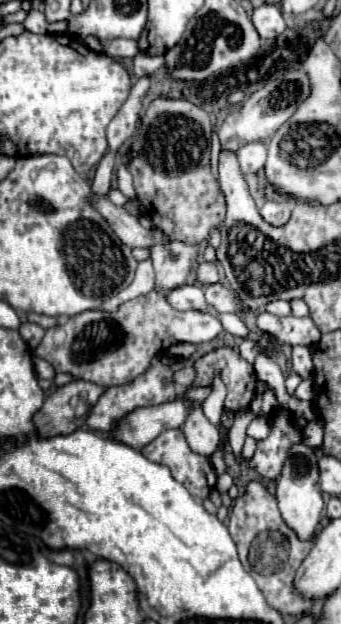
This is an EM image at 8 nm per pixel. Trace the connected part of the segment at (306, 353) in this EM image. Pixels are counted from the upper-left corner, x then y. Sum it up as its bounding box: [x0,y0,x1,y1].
[292,346,313,378]

